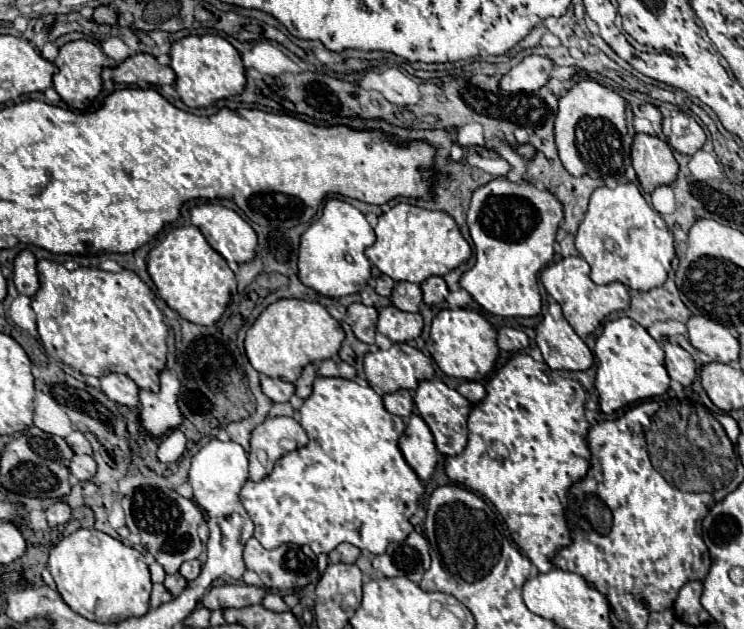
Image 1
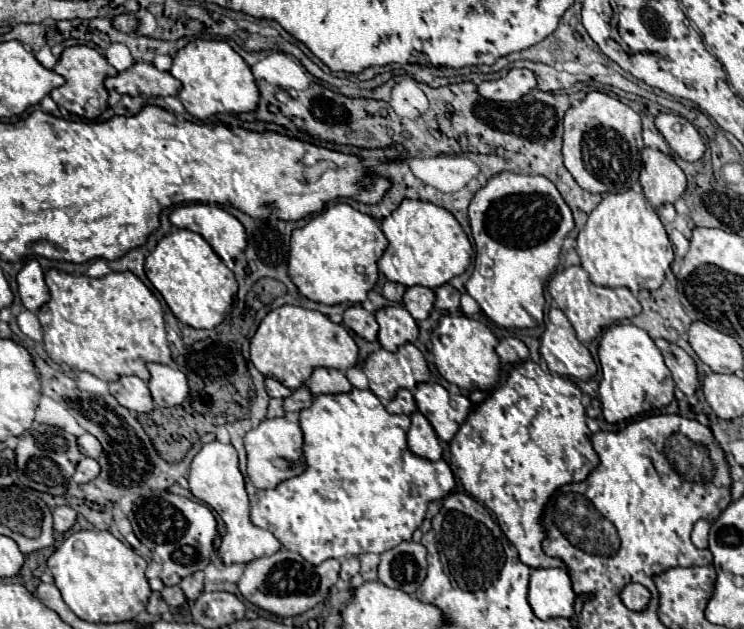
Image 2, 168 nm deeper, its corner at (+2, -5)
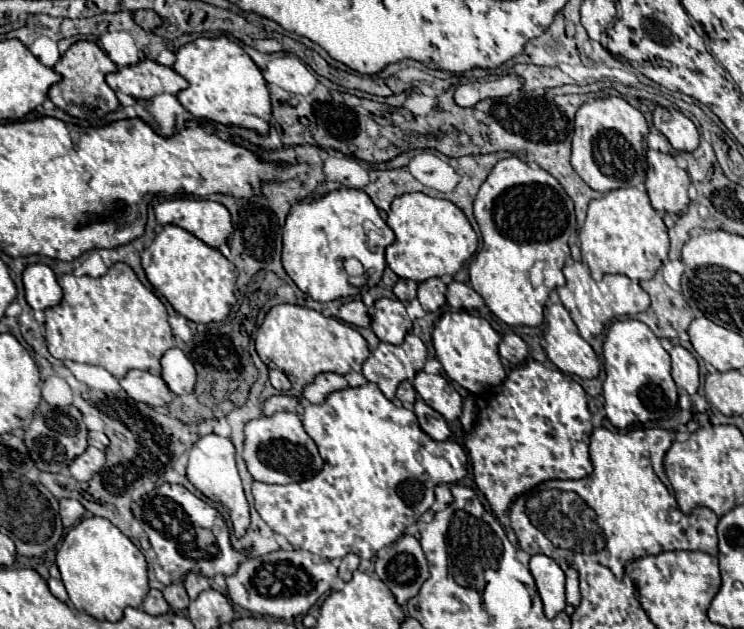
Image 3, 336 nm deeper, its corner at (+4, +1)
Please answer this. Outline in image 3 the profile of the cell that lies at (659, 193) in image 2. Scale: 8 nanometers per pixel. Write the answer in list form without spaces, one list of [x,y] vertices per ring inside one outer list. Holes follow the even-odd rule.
[[[647,152],[647,194],[651,200],[651,206],[659,212],[673,212],[683,214],[689,206],[689,186],[691,178],[689,174],[677,166],[675,158],[671,154]]]

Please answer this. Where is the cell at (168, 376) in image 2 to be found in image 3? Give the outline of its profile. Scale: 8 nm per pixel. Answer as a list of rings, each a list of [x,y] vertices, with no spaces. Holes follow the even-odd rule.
[[[171,348],[165,352],[163,360],[163,380],[169,384],[169,390],[175,394],[189,394],[195,388],[197,372],[193,362],[185,356],[181,348]]]

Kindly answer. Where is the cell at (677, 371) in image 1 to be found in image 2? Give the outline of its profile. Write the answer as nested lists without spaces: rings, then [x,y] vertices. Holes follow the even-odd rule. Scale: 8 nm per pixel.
[[[671,344],[669,352],[663,354],[667,368],[673,374],[673,380],[677,384],[677,388],[685,394],[691,396],[697,390],[697,368],[695,368],[695,360],[677,344]]]

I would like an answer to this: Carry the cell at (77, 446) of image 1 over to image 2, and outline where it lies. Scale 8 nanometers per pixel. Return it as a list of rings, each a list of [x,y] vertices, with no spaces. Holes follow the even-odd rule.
[[[91,434],[79,436],[79,438],[77,438],[77,446],[79,446],[79,452],[81,452],[81,454],[85,454],[85,456],[89,456],[89,458],[95,458],[95,460],[97,460],[97,458],[101,456],[101,452],[103,452],[99,440],[97,440],[95,436],[91,436]]]

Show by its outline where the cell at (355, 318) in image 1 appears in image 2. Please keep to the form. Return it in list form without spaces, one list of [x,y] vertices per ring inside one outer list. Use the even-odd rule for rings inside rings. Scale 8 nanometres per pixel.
[[[349,306],[343,314],[343,326],[347,326],[349,330],[353,330],[357,336],[361,336],[367,342],[375,342],[377,340],[377,322],[375,316],[371,312],[367,312],[361,306]]]

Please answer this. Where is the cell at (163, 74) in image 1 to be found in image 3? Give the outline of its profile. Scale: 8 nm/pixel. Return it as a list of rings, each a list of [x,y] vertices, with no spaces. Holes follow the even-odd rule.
[[[141,60],[139,64],[119,68],[107,76],[107,84],[115,92],[123,92],[135,100],[147,100],[161,92],[175,96],[189,86],[173,68],[161,66],[155,60]]]

